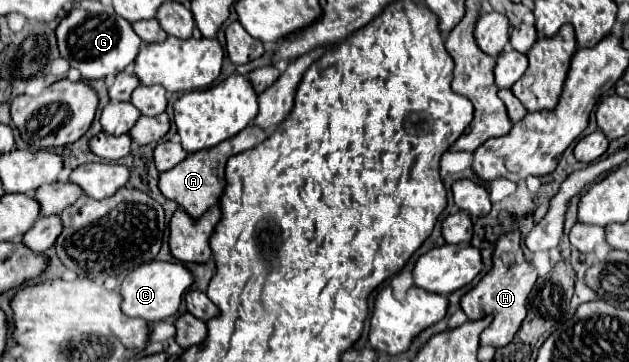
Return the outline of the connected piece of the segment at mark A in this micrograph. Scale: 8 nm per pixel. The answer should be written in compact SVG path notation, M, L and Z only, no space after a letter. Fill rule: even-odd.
M250 124L250 126L246 126L244 132L236 134L234 138L228 138L228 140L220 142L220 146L214 146L212 150L200 150L196 154L190 154L186 160L182 160L172 170L160 174L160 192L166 198L178 202L188 214L192 214L192 218L200 218L208 208L218 204L218 200L224 192L224 186L226 186L224 168L226 168L228 158L232 154L240 154L248 148L254 148L256 144L264 142L264 138L268 138L268 132Z

